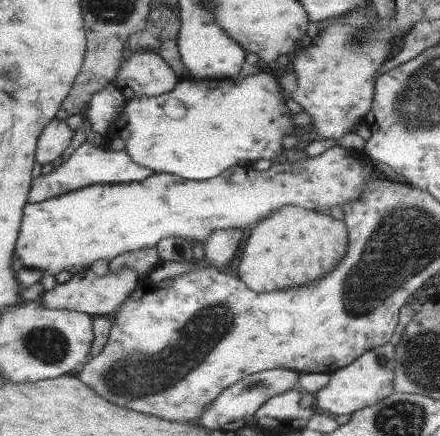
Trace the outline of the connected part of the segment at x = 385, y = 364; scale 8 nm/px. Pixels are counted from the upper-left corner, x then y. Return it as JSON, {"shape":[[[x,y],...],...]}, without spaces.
{"shape":[[[402,305],[394,333],[390,340],[380,347],[370,349],[356,357],[352,363],[336,369],[329,374],[329,380],[325,386],[320,388],[315,397],[315,408],[321,413],[335,417],[337,415],[348,415],[364,407],[370,407],[377,401],[388,397],[392,392],[394,346],[398,344],[399,337],[403,334],[406,324],[413,318],[414,310],[409,305]]]}

